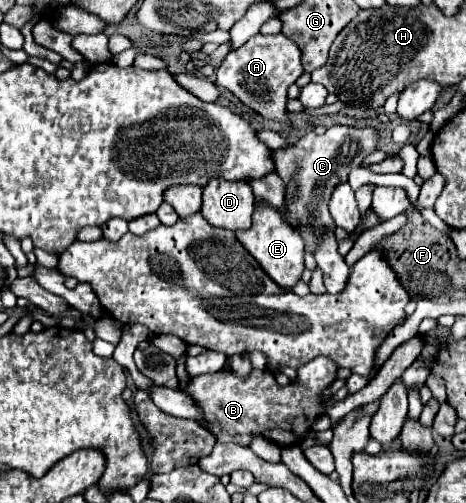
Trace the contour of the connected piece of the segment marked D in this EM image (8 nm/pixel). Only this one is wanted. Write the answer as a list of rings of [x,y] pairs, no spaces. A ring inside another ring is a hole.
[[[212,177],[202,193],[202,217],[214,225],[230,231],[248,229],[254,211],[254,193],[246,181],[226,181]]]

